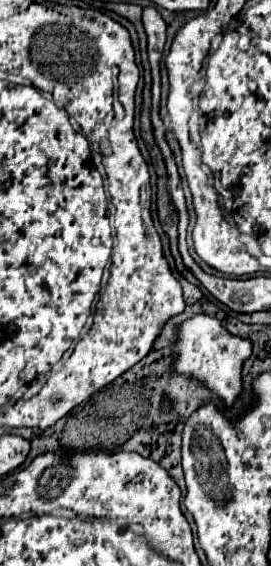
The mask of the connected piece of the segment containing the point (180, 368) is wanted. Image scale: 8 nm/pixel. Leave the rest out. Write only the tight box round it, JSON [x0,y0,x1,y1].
[174,315,250,405]

